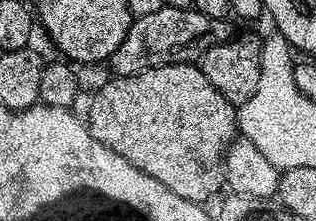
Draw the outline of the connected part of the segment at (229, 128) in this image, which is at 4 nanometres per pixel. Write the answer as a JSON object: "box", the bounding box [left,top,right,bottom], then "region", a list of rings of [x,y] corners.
{"box":[85,62,237,205],"region":[[[194,62],[164,63],[161,67],[150,67],[147,71],[137,72],[136,75],[111,77],[111,80],[92,97],[91,108],[88,109],[87,115],[85,114],[85,122],[94,139],[101,141],[109,149],[118,151],[119,155],[128,159],[134,167],[140,167],[142,171],[149,173],[154,179],[161,181],[163,185],[173,189],[189,201],[200,205],[206,204],[206,199],[213,198],[218,193],[219,186],[221,188],[224,186],[225,148],[229,141],[234,140],[237,135],[237,107],[234,103],[227,103],[225,97],[221,97],[221,93],[217,93],[217,89],[213,89],[213,85],[209,85],[209,77],[205,77],[205,73],[201,73],[201,69]]]}

